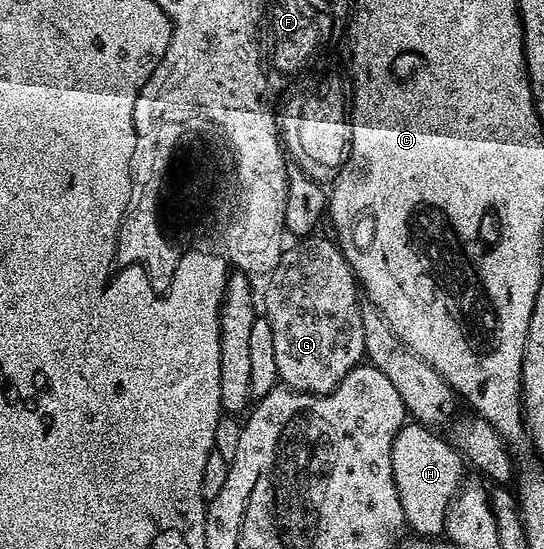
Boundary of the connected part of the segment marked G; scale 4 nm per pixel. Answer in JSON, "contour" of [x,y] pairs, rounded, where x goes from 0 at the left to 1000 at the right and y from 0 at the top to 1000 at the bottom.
{"contour":[[[581,432],[559,437],[553,446],[539,452],[535,448],[522,455],[517,475],[511,477],[509,488],[498,494],[489,510],[487,537],[480,541],[480,552],[487,556],[487,577],[496,587],[496,597],[502,603],[502,636],[507,638],[507,659],[515,696],[535,707],[535,710],[568,714],[575,719],[605,719],[608,712],[619,705],[632,692],[645,674],[669,656],[673,639],[671,632],[671,607],[665,554],[660,552],[664,534],[653,501],[645,494],[638,470],[631,464],[621,444],[608,434],[605,435],[579,435]]]}

